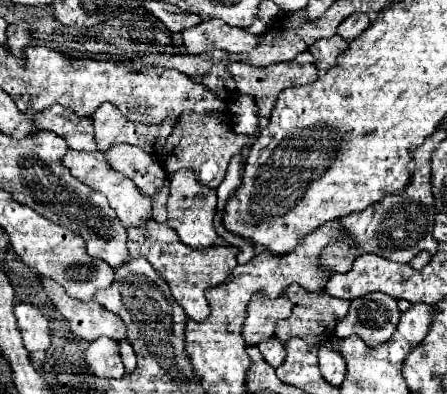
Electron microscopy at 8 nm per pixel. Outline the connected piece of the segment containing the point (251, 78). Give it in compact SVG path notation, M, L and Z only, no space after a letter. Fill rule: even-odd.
M309 51L299 53L293 61L285 61L285 63L275 63L269 67L253 67L247 63L229 63L229 71L237 83L237 91L251 95L257 101L259 107L259 115L261 117L269 117L271 109L277 103L277 97L283 89L291 87L291 85L305 85L305 83L313 83L319 75L317 75L317 67L315 67L315 59Z

